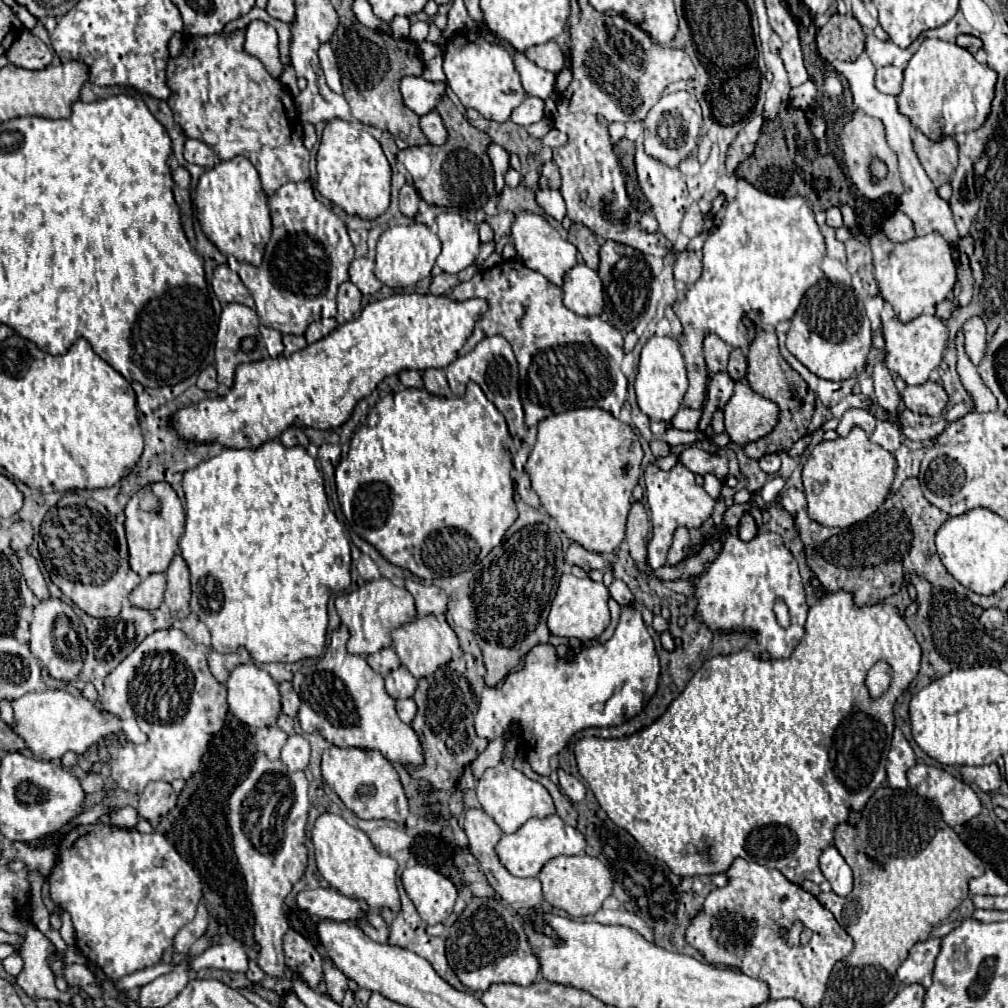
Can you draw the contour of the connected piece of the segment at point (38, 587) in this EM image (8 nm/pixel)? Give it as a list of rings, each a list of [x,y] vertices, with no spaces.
[[[29,551],[21,553],[21,567],[23,567],[23,577],[27,579],[27,585],[29,589],[37,595],[37,599],[47,599],[49,597],[49,591],[47,591],[47,585],[45,585],[45,579],[43,579],[43,573],[39,571],[37,567],[37,561],[33,559],[33,555]]]

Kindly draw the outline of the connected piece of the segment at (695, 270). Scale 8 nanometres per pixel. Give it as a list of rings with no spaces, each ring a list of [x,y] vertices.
[[[681,251],[675,255],[673,275],[677,281],[683,281],[687,287],[691,287],[701,277],[701,271],[703,263],[695,251]]]

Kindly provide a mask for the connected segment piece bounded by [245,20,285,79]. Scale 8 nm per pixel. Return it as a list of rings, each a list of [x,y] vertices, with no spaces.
[[[253,21],[247,27],[247,35],[245,35],[245,51],[253,57],[257,57],[267,71],[271,71],[271,75],[275,79],[281,77],[283,73],[283,63],[279,59],[279,47],[277,47],[277,31],[264,21]]]

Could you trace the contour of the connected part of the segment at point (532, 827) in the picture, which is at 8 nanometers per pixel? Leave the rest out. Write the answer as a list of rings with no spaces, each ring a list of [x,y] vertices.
[[[557,813],[545,819],[529,819],[519,831],[511,835],[503,835],[497,843],[499,861],[507,867],[507,871],[515,877],[537,877],[543,865],[559,855],[581,855],[587,847],[583,833],[571,825],[567,825]]]

